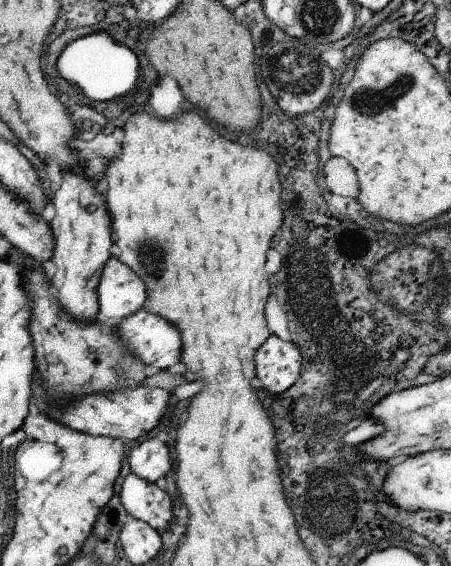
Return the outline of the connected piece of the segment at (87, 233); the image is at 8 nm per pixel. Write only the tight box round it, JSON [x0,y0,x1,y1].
[49,171,113,321]

